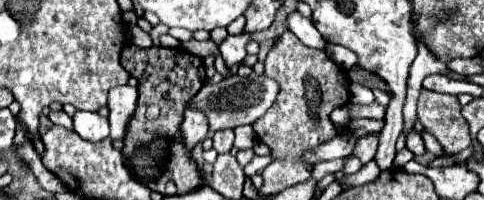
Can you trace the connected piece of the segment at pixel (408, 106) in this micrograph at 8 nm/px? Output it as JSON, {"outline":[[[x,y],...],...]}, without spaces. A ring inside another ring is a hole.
{"outline":[[[421,38],[419,40],[419,54],[417,54],[415,62],[411,64],[411,72],[409,72],[409,80],[407,80],[407,98],[405,98],[405,108],[403,108],[405,128],[403,128],[403,136],[395,144],[397,150],[405,148],[405,134],[413,128],[413,122],[417,120],[415,106],[417,106],[417,98],[419,98],[419,92],[421,92],[423,78],[429,76],[429,74],[443,74],[443,72],[447,72],[445,62],[435,58]]]}

